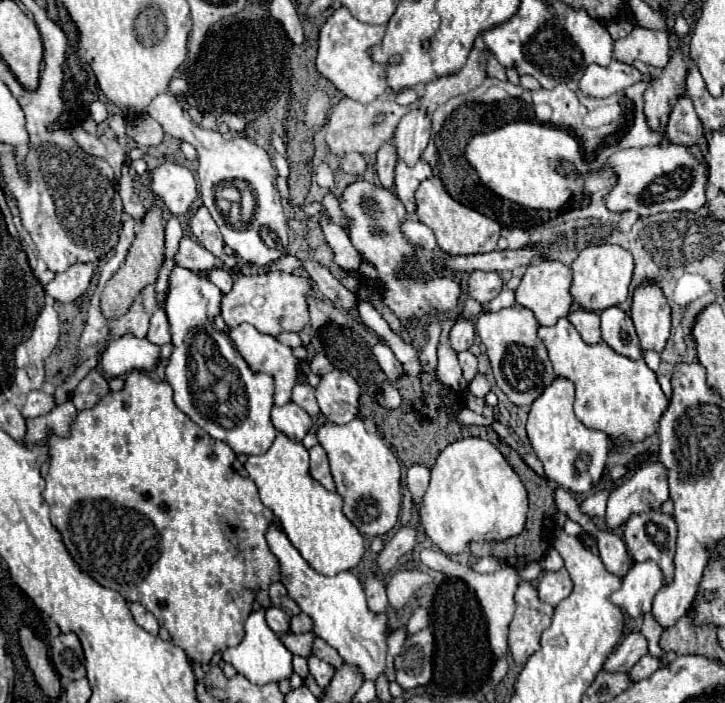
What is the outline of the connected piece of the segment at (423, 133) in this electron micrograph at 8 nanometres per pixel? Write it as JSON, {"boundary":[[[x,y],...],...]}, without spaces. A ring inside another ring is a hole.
{"boundary":[[[413,108],[407,116],[401,118],[393,142],[397,146],[397,158],[413,166],[423,154],[429,142],[429,112],[425,108]]]}

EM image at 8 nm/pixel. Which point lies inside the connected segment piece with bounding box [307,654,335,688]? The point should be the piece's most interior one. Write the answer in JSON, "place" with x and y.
{"place":[321,671]}

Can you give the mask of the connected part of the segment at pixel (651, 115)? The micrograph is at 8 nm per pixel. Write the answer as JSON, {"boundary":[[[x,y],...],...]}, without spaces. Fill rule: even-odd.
{"boundary":[[[671,50],[671,60],[665,68],[653,68],[639,60],[635,60],[633,66],[641,70],[651,82],[651,88],[645,92],[645,116],[649,120],[649,126],[657,130],[661,128],[661,124],[665,124],[665,118],[669,114],[669,100],[685,94],[685,56],[681,54],[681,50]]]}

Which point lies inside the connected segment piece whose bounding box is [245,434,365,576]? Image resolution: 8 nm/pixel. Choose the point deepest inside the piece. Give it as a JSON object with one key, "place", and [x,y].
{"place":[312,517]}

